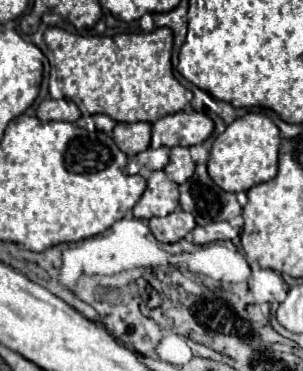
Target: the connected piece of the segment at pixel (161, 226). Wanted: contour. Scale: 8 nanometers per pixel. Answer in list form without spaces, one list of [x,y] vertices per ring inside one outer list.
[[[174,210],[164,218],[150,220],[150,230],[156,236],[156,240],[162,244],[172,244],[182,240],[188,232],[194,230],[194,226],[196,226],[194,216],[184,210]]]

